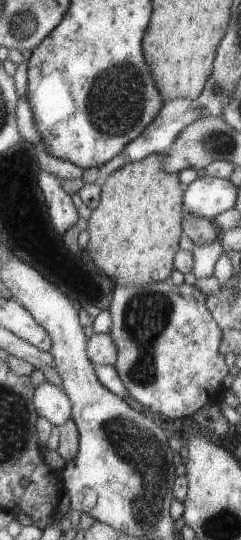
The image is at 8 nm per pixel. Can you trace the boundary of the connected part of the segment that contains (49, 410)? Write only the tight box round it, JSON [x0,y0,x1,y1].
[33,382,71,428]

